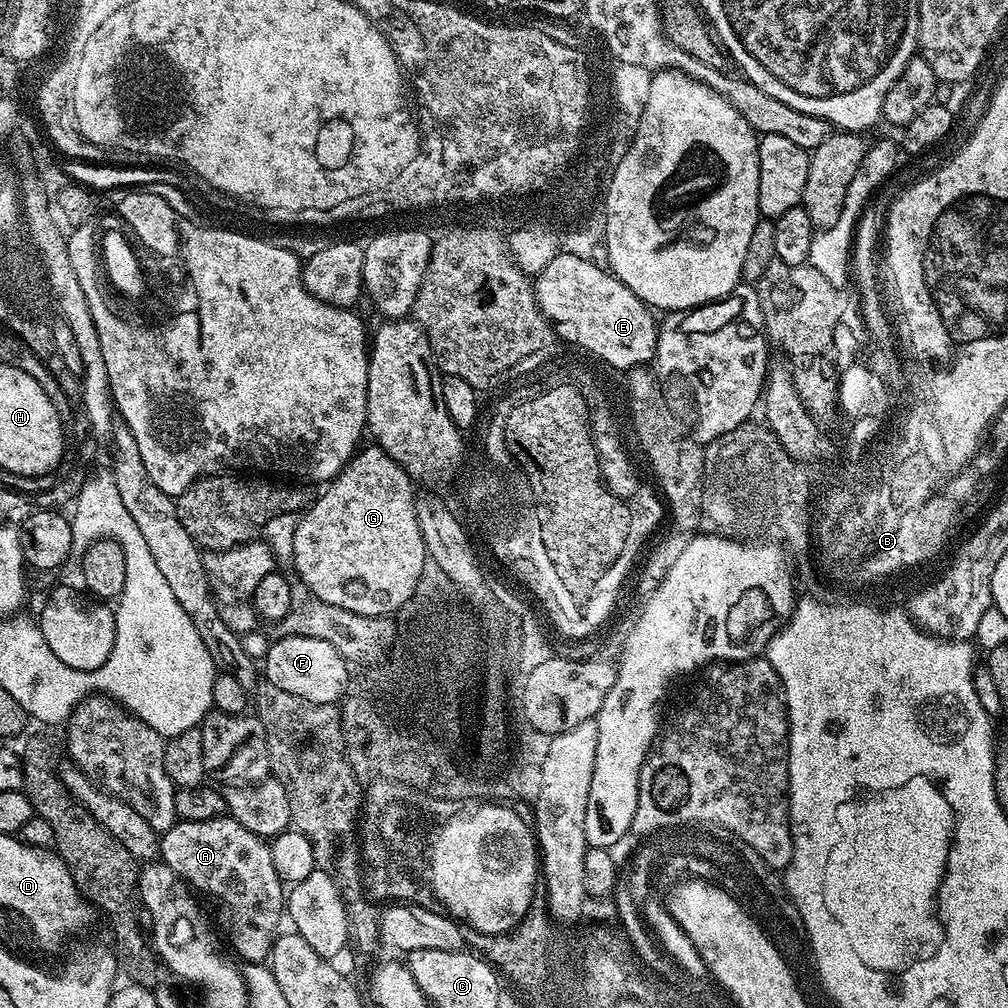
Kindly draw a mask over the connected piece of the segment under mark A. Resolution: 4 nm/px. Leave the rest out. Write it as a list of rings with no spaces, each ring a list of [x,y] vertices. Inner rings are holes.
[[[225,814],[206,822],[181,820],[169,832],[159,837],[159,859],[170,866],[193,893],[205,896],[216,911],[219,931],[228,935],[232,948],[244,962],[267,961],[272,943],[276,941],[280,928],[280,916],[286,912],[286,888],[274,870],[274,858],[270,858],[267,839],[255,836],[231,816]]]

